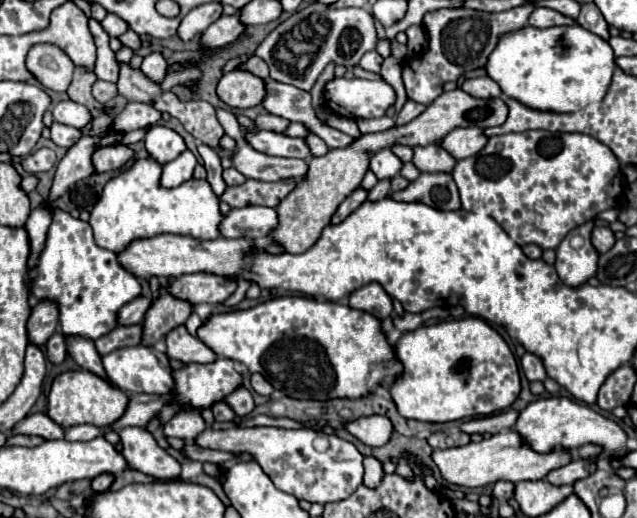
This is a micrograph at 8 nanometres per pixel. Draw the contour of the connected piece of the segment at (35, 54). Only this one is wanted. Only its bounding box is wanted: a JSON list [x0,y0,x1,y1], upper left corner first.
[25,43,73,91]

